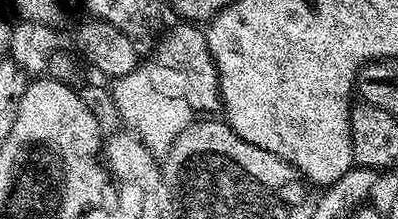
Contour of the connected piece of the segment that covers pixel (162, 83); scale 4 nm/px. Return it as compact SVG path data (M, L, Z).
M179 21L179 26L174 26L154 46L150 59L144 65L144 72L150 78L150 83L160 92L168 96L176 96L176 100L184 100L189 104L191 111L218 110L220 106L220 95L218 92L218 70L210 59L210 49L206 44L206 36L203 27L191 24L189 21Z

